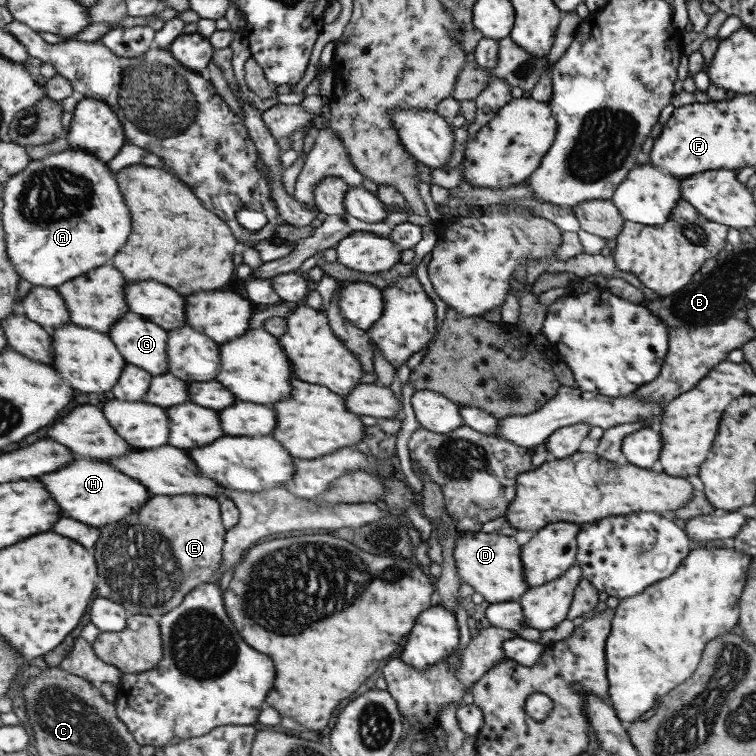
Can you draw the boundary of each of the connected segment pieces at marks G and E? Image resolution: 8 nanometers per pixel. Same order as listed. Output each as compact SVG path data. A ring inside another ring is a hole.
M129 311L109 335L124 353L125 360L159 376L168 372L168 331L143 315Z
M184 494L184 495L153 495L151 502L148 502L141 510L129 514L125 520L121 520L117 524L109 524L102 528L99 542L92 550L95 550L99 565L99 578L96 583L98 593L97 596L109 598L124 606L130 614L133 615L149 615L152 617L162 616L174 608L180 606L184 602L184 598L195 588L205 583L211 583L214 576L220 569L224 559L224 544L228 529L224 526L222 520L222 506L217 498L207 495Z

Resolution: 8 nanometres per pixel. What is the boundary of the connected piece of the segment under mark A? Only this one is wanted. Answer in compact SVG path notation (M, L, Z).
M69 148L43 160L31 160L27 169L19 175L13 175L4 184L5 206L2 211L8 255L21 278L35 287L60 287L112 262L133 232L131 212L127 204L123 204L120 183L115 178L107 162L100 157L80 148Z

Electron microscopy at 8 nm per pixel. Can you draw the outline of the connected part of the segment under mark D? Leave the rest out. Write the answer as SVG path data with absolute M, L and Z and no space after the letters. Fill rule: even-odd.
M467 532L457 533L454 550L455 562L463 583L469 583L488 603L519 601L531 588L525 576L523 545L514 536L497 533Z

